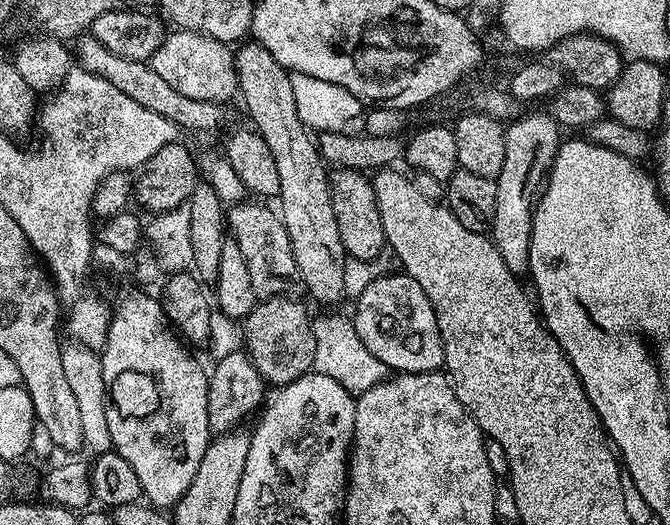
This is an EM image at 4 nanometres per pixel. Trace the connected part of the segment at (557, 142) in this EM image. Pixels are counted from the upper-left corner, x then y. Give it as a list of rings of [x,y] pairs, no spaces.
[[[547,111],[528,112],[516,117],[504,129],[506,158],[502,170],[495,178],[496,213],[490,229],[490,239],[510,271],[527,273],[530,234],[532,233],[532,209],[549,168],[562,143],[561,125]]]

